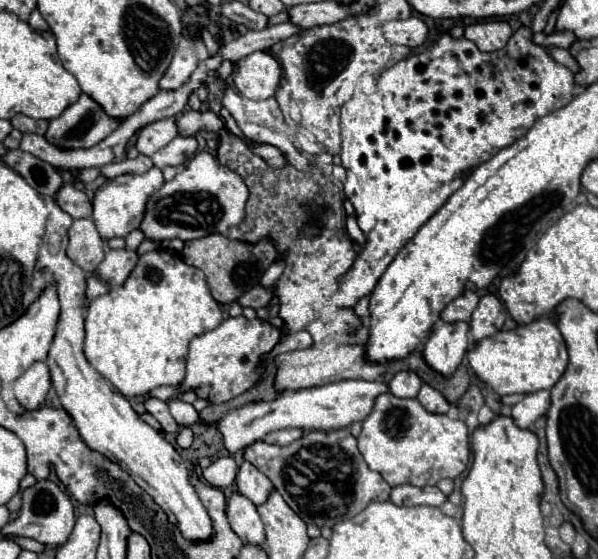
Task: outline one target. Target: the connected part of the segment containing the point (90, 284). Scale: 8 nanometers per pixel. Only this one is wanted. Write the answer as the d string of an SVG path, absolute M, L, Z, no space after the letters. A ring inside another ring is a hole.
M89 275L89 279L87 279L87 291L85 291L87 301L91 301L91 299L95 299L99 295L105 295L109 289L111 289L109 283L101 283L101 279L97 279L95 275Z

